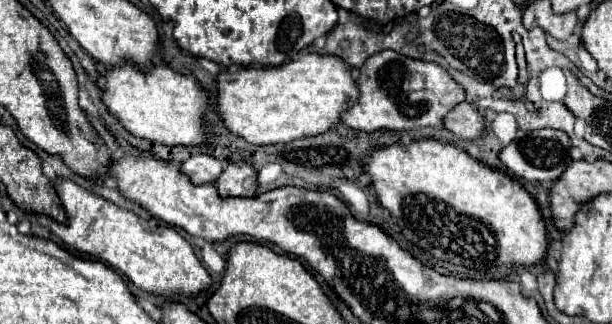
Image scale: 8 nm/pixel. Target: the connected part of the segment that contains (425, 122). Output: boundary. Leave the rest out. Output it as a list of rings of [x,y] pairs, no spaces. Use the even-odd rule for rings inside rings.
[[[393,50],[373,54],[357,76],[357,102],[341,114],[341,122],[355,130],[375,132],[381,128],[389,130],[411,130],[419,126],[443,128],[441,118],[465,100],[463,88],[435,62],[421,62],[401,56]]]

